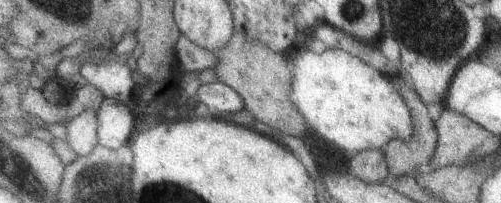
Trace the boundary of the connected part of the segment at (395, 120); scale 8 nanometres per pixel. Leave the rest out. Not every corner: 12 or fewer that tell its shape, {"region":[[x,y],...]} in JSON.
{"region":[[290,49],[292,103],[344,151],[410,141],[392,79],[340,49]]}

